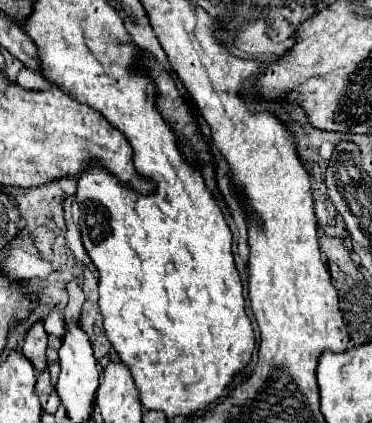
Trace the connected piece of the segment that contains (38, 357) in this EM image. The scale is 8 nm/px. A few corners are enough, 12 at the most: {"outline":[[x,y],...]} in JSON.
{"outline":[[35,323],[21,353],[37,371],[47,367],[47,333]]}

